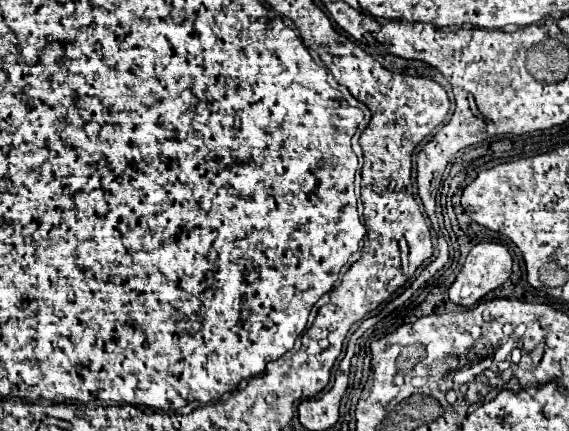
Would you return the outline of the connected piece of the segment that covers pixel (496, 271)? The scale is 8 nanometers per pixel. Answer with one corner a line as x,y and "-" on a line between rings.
480,242
470,250
470,254
464,262
464,268
460,270
460,274
448,288
448,298
454,304
472,306
482,296
486,296
488,292
502,286
510,278
510,274
512,274
512,256
510,256
508,248
502,244
496,244
496,242

